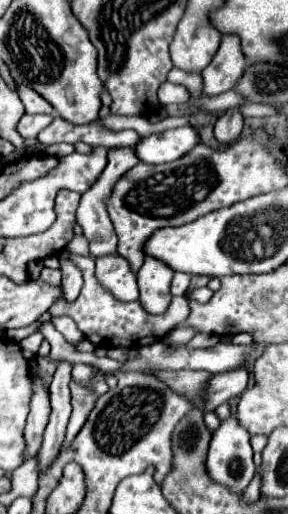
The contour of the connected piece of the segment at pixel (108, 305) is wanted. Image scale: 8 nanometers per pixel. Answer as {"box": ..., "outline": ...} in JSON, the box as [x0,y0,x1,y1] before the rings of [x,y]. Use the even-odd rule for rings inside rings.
{"box":[50,252,190,347],"outline":[[[68,252],[69,259],[80,263],[80,269],[84,273],[84,287],[78,295],[76,301],[68,303],[68,301],[58,301],[50,307],[52,315],[68,315],[76,321],[78,329],[84,333],[84,337],[88,341],[92,341],[96,347],[144,347],[160,341],[170,329],[174,329],[180,321],[184,321],[190,313],[188,307],[188,299],[184,295],[180,297],[172,297],[170,307],[166,309],[166,313],[162,315],[152,315],[146,313],[146,309],[140,305],[140,301],[116,301],[112,297],[112,293],[108,293],[108,289],[104,289],[94,275],[94,259]]]}

